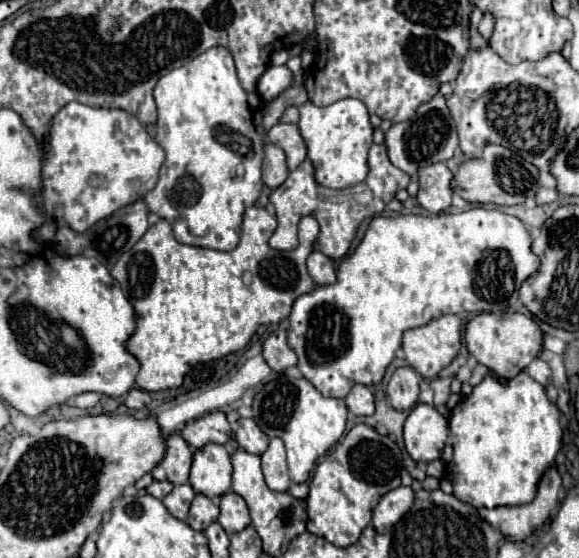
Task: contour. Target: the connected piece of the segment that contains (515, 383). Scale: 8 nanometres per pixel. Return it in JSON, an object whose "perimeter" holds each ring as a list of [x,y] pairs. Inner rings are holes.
{"perimeter":[[[527,372],[517,374],[507,386],[499,384],[491,374],[487,374],[473,392],[463,398],[449,418],[451,444],[453,444],[453,496],[473,508],[495,508],[495,506],[519,506],[529,504],[537,494],[537,484],[541,476],[555,464],[555,456],[561,448],[561,412],[545,396],[545,388],[535,382]]]}

